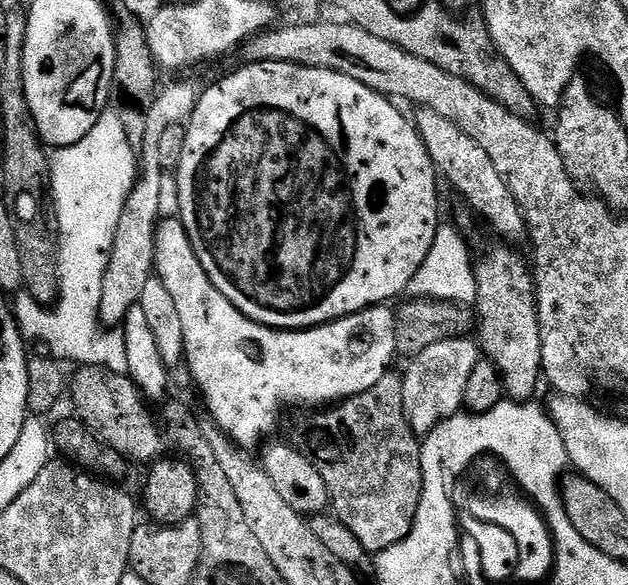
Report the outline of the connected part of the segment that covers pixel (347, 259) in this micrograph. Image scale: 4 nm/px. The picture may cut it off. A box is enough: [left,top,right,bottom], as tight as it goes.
[176,61,440,330]

